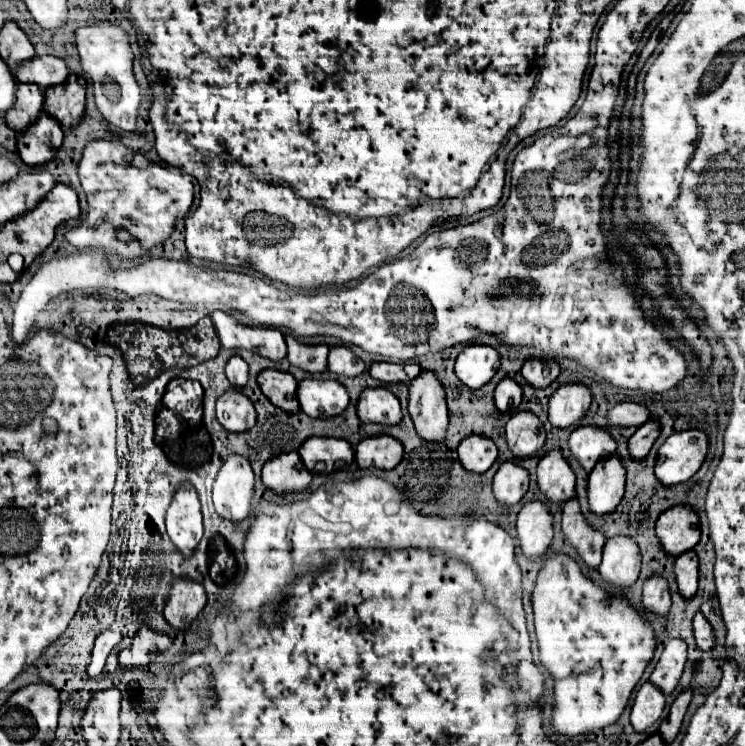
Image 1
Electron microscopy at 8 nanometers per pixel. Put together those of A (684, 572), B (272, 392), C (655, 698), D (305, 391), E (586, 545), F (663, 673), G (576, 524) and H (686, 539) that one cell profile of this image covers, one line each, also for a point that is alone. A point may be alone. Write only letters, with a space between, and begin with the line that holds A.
A
B
C
D
E G
F
H

